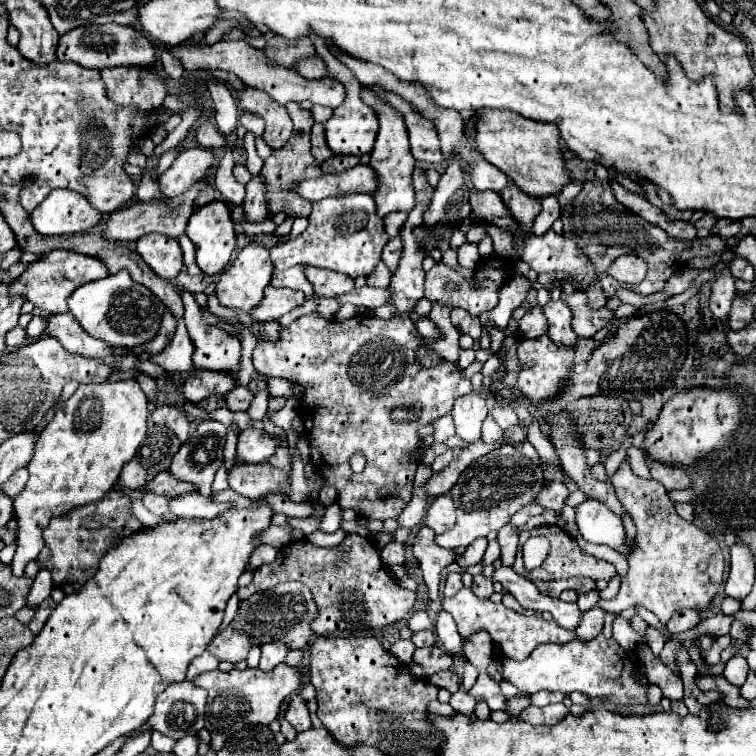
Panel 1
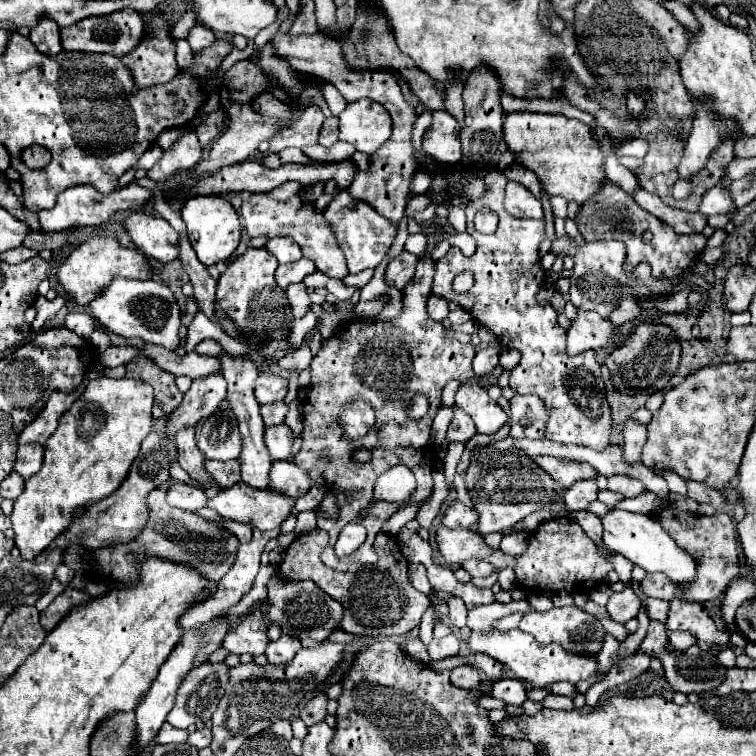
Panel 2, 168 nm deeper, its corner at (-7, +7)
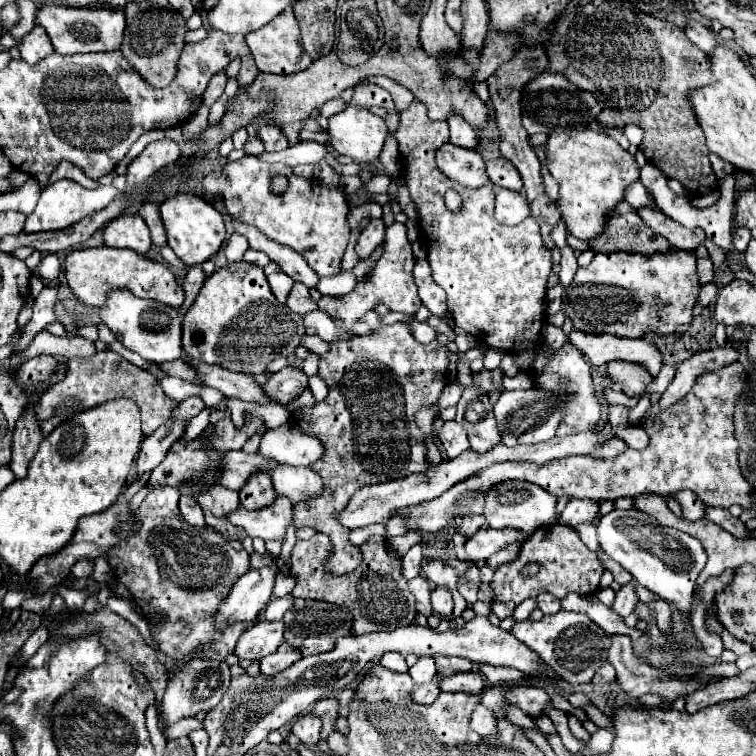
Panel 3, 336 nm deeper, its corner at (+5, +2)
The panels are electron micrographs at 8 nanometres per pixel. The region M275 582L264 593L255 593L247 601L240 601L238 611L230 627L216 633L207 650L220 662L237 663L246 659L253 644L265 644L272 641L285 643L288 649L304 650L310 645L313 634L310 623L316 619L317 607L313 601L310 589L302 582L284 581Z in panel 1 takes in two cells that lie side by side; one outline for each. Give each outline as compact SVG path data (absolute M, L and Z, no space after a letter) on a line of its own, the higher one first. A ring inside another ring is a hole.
M284 581L275 582L274 585L264 593L255 593L247 601L240 601L238 611L230 628L241 632L250 638L253 644L265 644L272 641L285 643L288 649L304 650L310 645L313 634L310 623L316 619L317 607L313 601L310 589L302 582Z
M229 627L221 633L215 634L206 651L213 654L219 662L230 661L235 664L246 659L251 646L253 646L253 642L250 638Z

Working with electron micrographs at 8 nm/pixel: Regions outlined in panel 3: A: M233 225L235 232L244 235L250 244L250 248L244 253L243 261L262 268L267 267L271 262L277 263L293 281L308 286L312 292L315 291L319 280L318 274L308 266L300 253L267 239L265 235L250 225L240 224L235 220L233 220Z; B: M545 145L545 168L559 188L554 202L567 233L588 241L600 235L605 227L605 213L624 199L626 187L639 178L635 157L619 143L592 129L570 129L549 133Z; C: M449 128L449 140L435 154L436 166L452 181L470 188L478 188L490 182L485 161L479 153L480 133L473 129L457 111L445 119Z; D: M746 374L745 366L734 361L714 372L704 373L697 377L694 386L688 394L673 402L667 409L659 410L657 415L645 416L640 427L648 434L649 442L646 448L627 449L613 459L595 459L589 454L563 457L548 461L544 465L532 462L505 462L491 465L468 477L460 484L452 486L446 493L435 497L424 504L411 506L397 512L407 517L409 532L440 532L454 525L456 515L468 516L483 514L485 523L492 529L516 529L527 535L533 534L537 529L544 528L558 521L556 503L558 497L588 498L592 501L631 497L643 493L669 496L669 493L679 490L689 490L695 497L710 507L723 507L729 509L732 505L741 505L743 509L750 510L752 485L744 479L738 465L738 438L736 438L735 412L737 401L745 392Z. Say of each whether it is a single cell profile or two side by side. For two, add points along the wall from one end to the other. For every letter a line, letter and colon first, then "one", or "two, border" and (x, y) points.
A: two, border (250, 248), (263, 250), (271, 261)
B: one
C: two, border (448, 140), (458, 146), (477, 149)
D: two, border (556, 497), (538, 484), (528, 480), (503, 480), (494, 484), (484, 494), (483, 513)

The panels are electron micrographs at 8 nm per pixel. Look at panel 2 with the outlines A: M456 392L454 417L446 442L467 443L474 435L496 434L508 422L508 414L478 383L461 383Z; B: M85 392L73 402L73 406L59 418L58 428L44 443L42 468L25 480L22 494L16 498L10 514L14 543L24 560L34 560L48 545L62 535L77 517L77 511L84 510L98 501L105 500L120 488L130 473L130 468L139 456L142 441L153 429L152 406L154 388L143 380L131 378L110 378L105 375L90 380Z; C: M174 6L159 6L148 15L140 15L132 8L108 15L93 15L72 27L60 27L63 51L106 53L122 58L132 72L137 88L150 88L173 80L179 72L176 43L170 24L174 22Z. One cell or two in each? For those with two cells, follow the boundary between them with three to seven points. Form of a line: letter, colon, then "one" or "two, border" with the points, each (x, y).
A: two, border (455, 405), (472, 420), (477, 431)
B: one
C: two, border (143, 15), (142, 37), (129, 52), (121, 57)

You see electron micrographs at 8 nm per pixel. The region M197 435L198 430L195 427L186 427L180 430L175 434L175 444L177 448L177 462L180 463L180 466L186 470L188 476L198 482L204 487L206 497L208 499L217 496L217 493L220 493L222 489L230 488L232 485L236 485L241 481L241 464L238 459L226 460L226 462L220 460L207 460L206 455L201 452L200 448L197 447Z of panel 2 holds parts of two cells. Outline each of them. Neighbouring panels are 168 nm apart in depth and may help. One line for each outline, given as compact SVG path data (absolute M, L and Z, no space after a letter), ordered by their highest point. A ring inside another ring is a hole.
M186 427L175 434L177 448L177 462L186 470L188 476L204 487L208 499L217 496L223 486L213 480L205 468L206 455L197 447L198 430L195 427Z
M238 459L226 460L207 460L205 468L214 481L220 483L223 489L230 488L241 481L241 464Z

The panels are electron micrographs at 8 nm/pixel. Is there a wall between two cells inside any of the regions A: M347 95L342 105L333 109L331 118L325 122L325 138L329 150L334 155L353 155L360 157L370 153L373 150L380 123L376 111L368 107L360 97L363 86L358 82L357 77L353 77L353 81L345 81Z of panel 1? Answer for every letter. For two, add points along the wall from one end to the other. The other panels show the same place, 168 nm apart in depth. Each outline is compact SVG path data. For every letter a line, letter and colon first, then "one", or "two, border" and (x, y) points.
A: one

